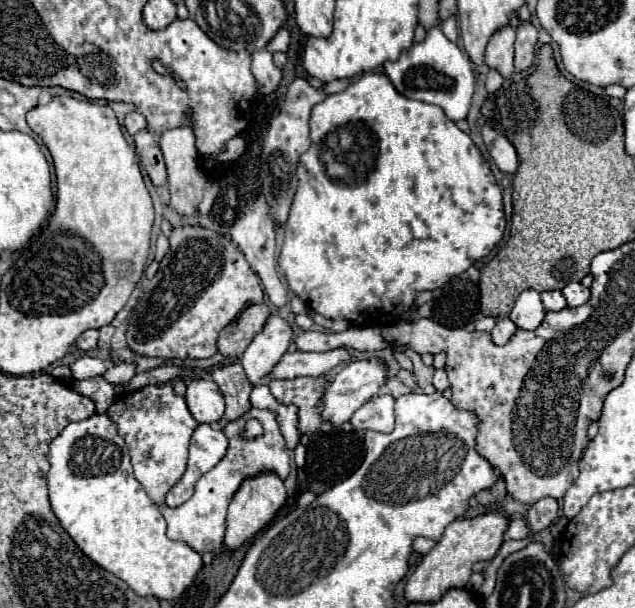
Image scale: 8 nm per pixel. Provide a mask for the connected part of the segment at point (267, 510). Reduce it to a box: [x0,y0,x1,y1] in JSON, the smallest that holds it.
[224,472,286,550]

